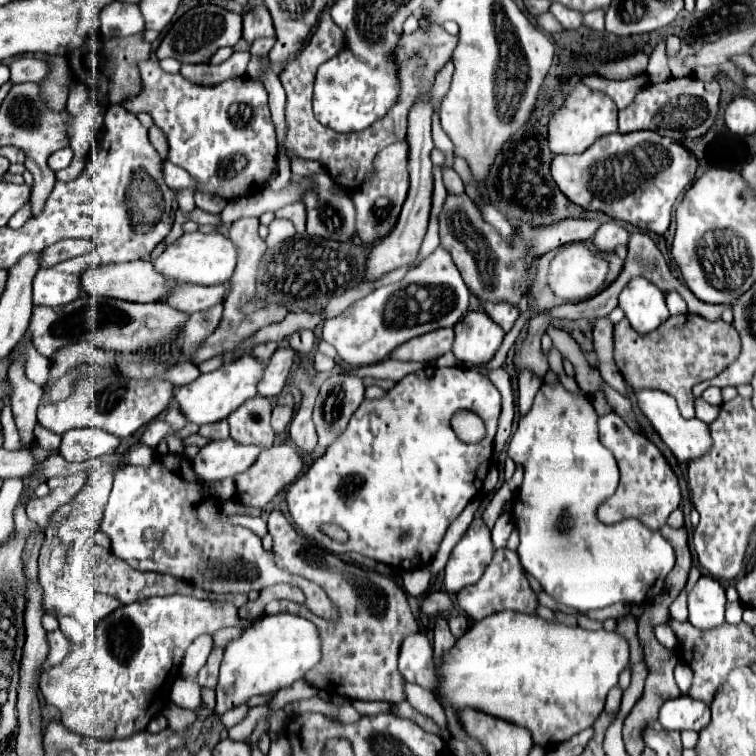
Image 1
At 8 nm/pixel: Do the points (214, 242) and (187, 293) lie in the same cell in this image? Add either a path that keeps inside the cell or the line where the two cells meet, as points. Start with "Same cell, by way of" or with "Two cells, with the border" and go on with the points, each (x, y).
Two cells, with the border (176, 284), (188, 283), (202, 286), (223, 285)

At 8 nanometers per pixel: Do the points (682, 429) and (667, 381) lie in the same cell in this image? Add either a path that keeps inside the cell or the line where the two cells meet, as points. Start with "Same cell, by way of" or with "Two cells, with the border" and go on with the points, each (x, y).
Two cells, with the border (631, 390), (652, 389), (666, 392), (666, 394), (669, 394), (670, 396), (673, 396), (676, 399), (680, 414), (684, 418), (692, 419), (695, 417)

